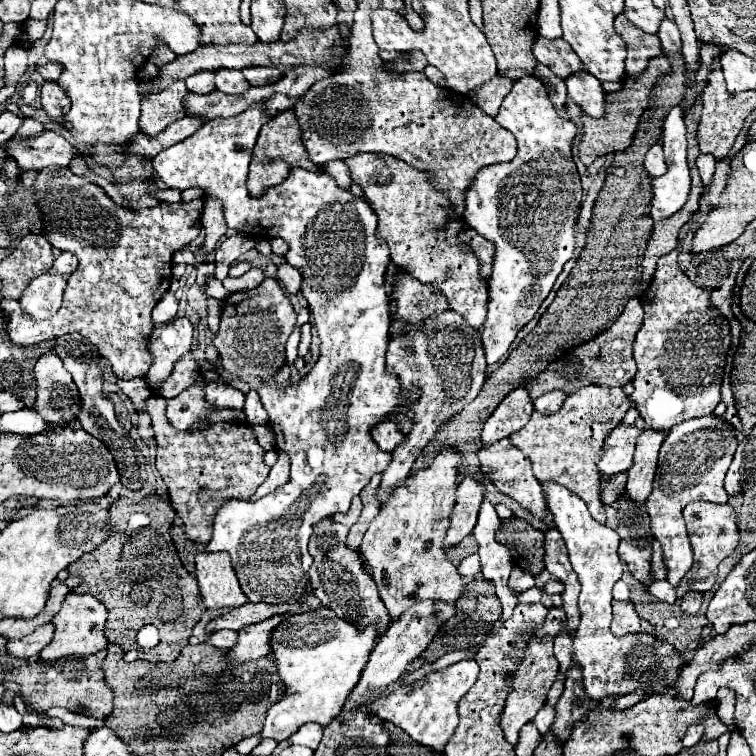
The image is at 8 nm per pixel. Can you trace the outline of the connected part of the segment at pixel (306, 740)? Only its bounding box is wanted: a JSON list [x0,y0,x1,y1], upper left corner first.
[288,722,322,750]

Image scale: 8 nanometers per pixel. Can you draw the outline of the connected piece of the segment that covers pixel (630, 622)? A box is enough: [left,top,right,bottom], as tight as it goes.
[612,602,654,636]

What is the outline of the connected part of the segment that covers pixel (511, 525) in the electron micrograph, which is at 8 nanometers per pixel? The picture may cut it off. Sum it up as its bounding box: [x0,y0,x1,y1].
[498,518,544,574]

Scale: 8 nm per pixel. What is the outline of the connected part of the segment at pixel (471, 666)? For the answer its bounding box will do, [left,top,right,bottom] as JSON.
[368,660,478,754]

